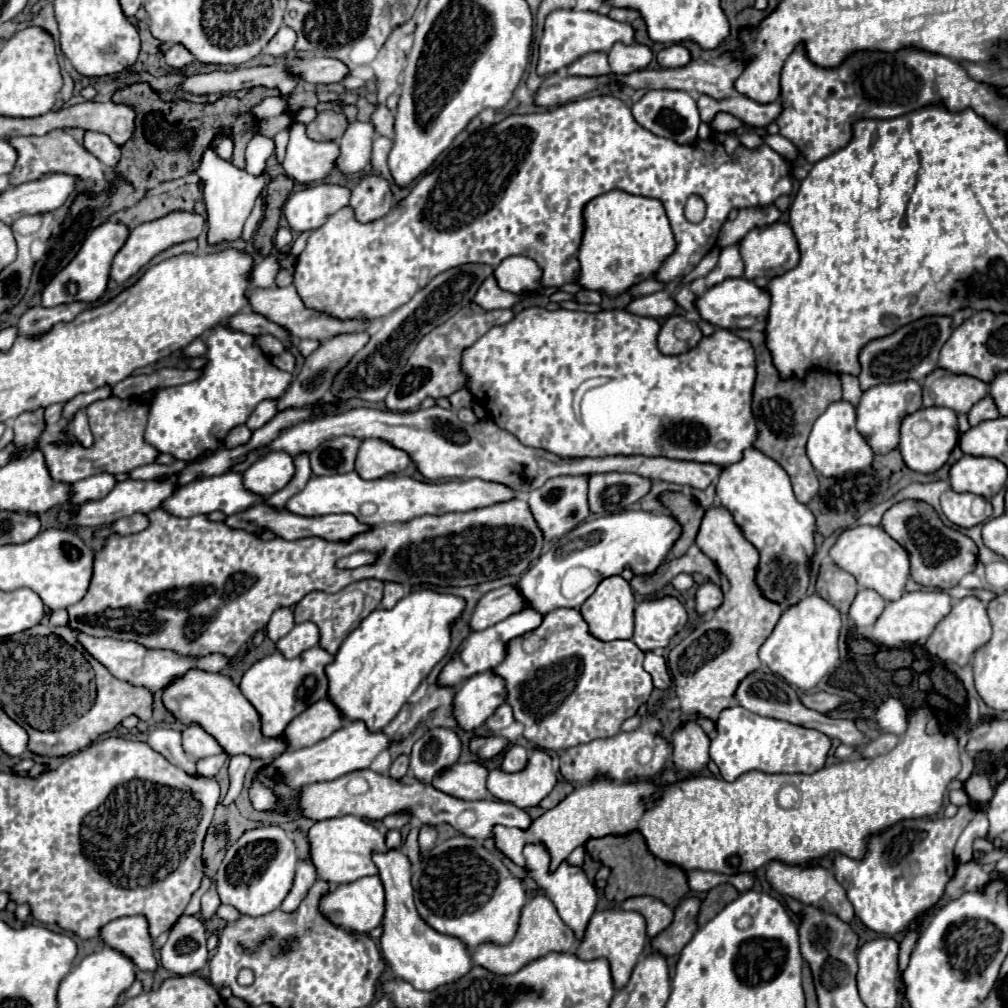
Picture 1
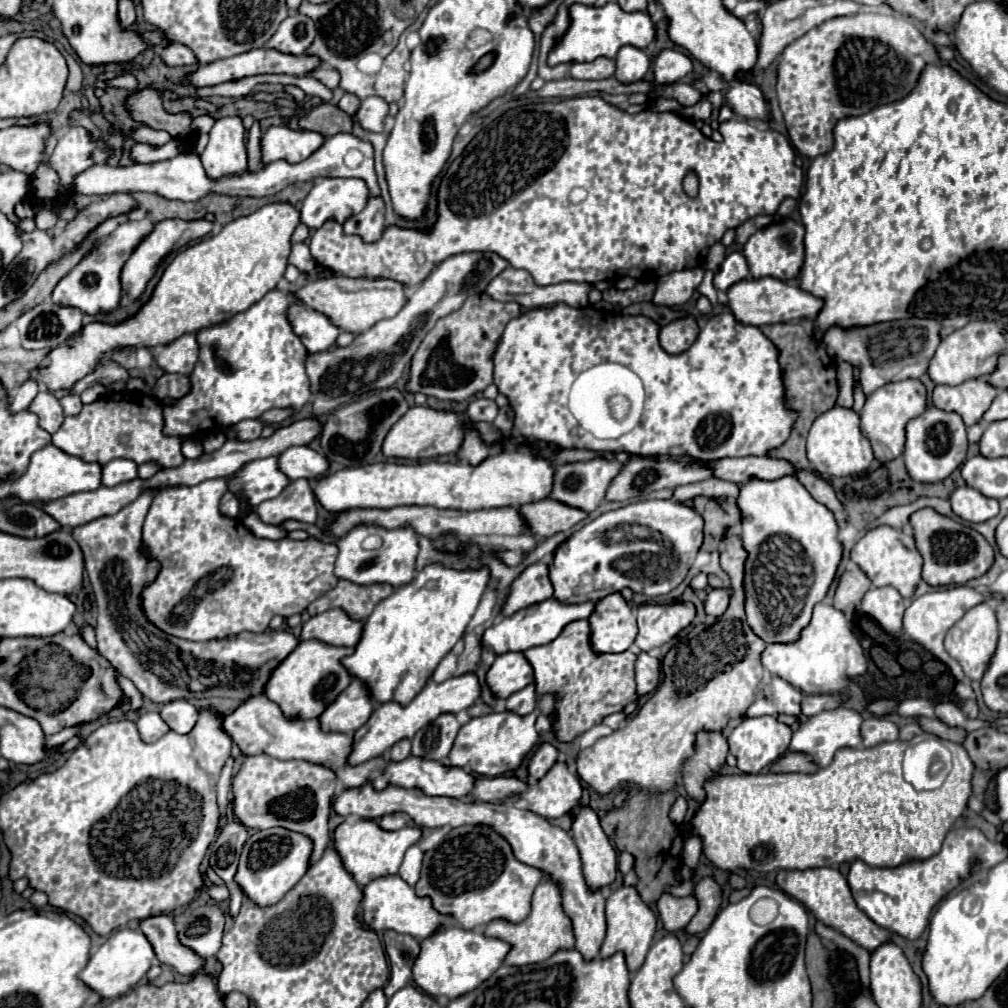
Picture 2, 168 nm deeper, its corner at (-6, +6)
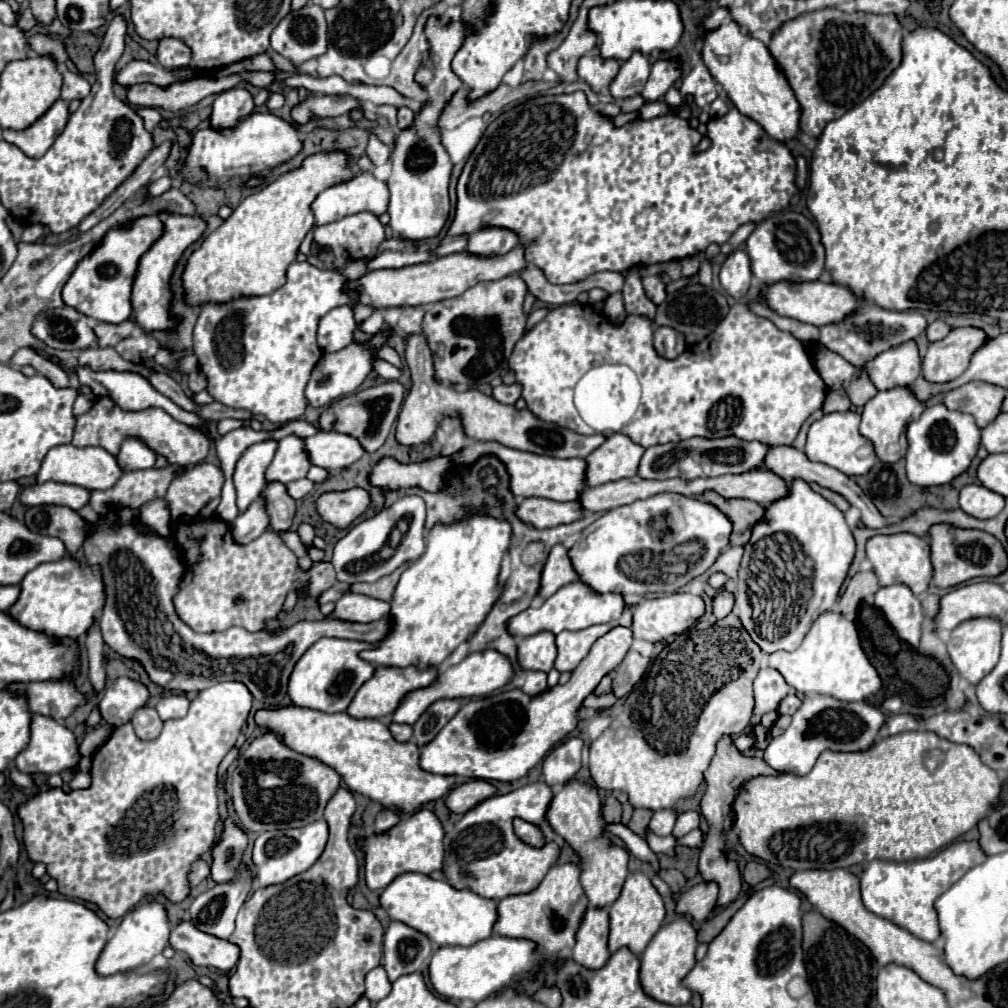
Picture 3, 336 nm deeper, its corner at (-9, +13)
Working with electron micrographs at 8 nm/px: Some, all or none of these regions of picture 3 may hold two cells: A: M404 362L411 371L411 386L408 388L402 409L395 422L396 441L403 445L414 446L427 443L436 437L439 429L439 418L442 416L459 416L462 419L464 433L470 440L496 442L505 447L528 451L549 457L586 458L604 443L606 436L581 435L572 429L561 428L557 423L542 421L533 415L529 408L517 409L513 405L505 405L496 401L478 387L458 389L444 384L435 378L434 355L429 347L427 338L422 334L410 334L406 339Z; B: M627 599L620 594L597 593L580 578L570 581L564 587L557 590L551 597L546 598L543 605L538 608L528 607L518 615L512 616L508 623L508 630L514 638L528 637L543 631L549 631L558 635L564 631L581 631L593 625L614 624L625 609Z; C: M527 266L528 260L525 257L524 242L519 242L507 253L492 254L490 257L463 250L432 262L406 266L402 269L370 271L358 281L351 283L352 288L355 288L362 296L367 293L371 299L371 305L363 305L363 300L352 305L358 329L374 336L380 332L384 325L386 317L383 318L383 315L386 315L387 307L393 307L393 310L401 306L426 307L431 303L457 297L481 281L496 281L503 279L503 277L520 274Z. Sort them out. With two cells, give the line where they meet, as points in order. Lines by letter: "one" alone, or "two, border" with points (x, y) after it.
A: one
B: one
C: two, border (386, 311), (381, 308), (375, 308), (358, 324)

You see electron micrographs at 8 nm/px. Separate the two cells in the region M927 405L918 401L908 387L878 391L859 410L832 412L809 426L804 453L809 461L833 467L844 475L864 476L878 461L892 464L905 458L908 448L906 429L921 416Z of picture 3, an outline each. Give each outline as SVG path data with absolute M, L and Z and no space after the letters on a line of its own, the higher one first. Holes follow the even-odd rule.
M896 387L887 391L878 391L875 397L860 409L862 418L858 425L859 433L873 443L880 462L892 464L905 458L908 448L906 429L912 421L921 416L926 406L913 396L908 387Z
M851 409L848 411L832 412L823 415L821 419L809 426L804 453L809 461L823 463L833 467L844 475L864 476L872 471L872 467L878 463L878 458L869 439L862 437L858 425L862 418L861 411Z

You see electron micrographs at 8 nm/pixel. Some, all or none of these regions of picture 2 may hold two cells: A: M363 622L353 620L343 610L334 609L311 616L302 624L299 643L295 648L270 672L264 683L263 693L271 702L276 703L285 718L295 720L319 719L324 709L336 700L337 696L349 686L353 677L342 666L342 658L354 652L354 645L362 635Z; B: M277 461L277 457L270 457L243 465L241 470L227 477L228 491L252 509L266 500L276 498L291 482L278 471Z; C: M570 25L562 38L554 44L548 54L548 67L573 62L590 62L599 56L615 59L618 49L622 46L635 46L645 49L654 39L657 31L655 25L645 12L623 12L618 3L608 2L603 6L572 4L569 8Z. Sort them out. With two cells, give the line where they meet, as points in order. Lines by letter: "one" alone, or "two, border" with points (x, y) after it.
A: two, border (299, 641), (315, 639), (330, 645), (352, 647)
B: one
C: one

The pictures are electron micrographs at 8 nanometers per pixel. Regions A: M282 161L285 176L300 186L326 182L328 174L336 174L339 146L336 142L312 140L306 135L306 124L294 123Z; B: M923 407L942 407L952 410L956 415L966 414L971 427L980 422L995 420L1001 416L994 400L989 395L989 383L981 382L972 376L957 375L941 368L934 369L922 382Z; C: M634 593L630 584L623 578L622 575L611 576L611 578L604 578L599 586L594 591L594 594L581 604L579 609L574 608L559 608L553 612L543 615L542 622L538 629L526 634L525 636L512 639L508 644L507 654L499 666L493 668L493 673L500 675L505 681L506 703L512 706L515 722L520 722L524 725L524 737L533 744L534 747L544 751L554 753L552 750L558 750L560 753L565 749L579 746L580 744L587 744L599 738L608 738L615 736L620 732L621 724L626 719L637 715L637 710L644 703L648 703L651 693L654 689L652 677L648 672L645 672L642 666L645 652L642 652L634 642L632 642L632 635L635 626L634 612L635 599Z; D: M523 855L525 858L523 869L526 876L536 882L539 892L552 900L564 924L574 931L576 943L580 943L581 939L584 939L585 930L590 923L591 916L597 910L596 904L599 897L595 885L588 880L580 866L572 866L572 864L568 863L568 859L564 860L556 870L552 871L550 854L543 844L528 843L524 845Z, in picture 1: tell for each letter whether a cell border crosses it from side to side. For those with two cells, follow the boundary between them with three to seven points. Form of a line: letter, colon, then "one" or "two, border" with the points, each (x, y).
A: one
B: two, border (988, 395), (981, 398), (967, 412), (967, 415)
C: two, border (579, 609), (587, 629), (595, 637), (602, 641), (631, 639)
D: one

